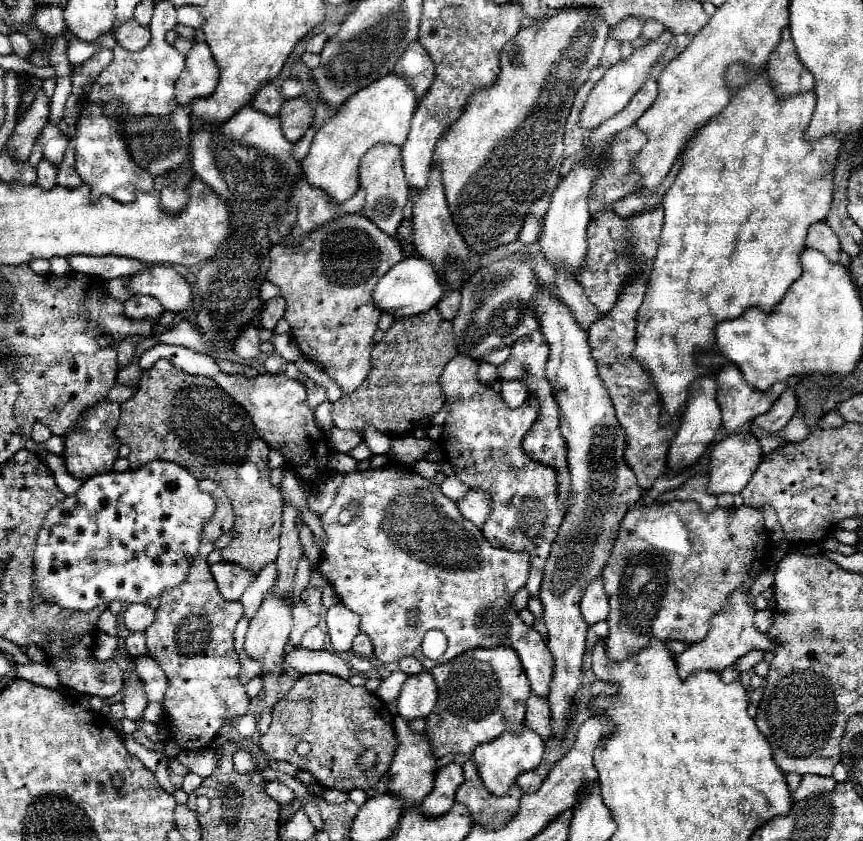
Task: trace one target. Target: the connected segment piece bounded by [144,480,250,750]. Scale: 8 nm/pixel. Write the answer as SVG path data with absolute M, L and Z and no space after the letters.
M202 480L200 490L214 498L216 512L204 526L200 552L190 566L188 578L180 586L162 594L156 620L144 632L150 656L156 658L168 678L164 710L168 716L170 734L184 750L208 748L218 736L220 728L226 722L244 716L250 704L246 688L238 682L240 662L234 650L234 628L244 616L244 608L240 602L228 602L222 598L208 564L208 554L214 550L214 542L234 526L234 510L224 490L216 482Z

